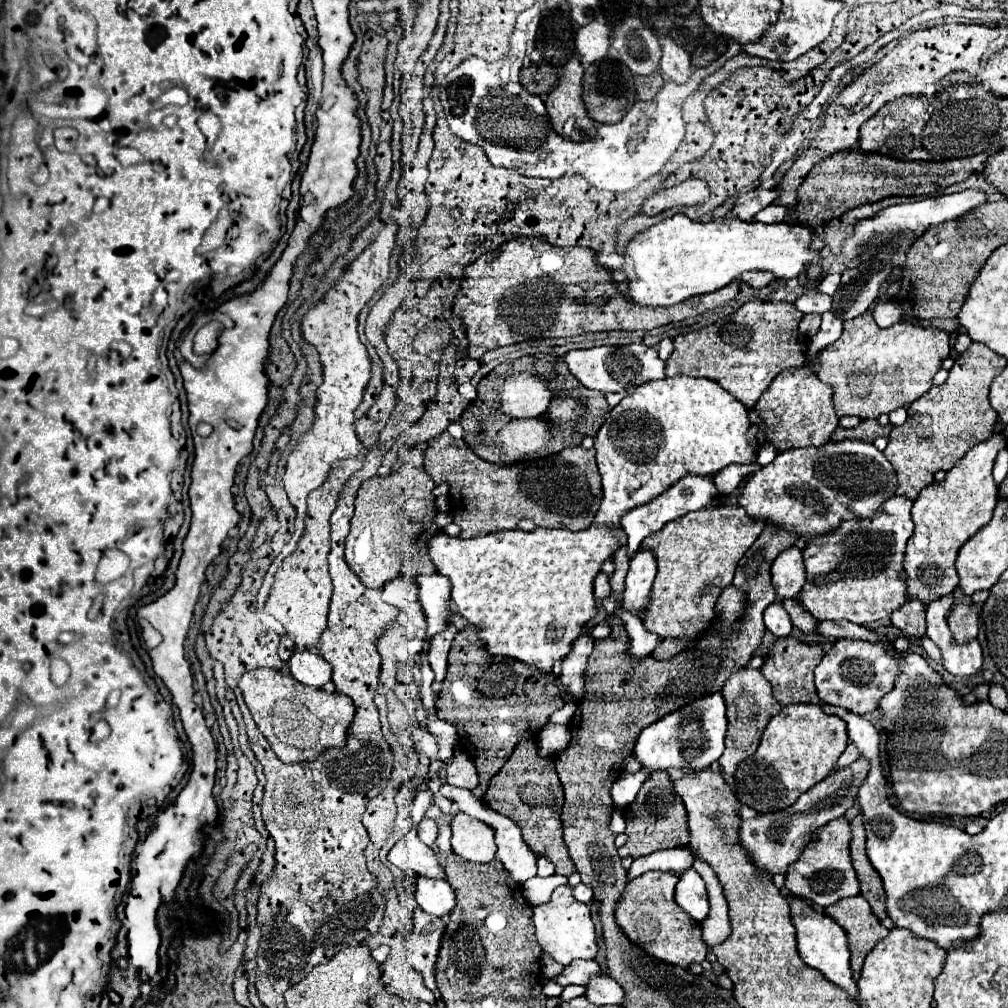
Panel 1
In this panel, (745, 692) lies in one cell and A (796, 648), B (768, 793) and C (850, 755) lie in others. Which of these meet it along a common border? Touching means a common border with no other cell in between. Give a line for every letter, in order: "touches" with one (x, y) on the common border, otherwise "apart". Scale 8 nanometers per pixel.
A: touches (771, 687)
B: touches (757, 744)
C: apart

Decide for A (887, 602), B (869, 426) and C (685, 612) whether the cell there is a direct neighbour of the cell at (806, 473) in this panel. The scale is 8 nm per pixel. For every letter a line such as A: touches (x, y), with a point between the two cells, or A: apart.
A: touches (852, 519)
B: touches (853, 439)
C: touches (745, 510)

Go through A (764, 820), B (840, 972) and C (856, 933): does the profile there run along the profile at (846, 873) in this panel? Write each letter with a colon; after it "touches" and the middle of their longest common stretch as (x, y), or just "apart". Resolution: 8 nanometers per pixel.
A: touches (810, 839)
B: touches (799, 897)
C: touches (842, 899)

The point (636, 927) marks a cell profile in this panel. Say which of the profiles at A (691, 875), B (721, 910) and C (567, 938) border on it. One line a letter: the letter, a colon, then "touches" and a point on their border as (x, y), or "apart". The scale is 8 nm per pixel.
A: touches (679, 905)
B: touches (701, 935)
C: apart

